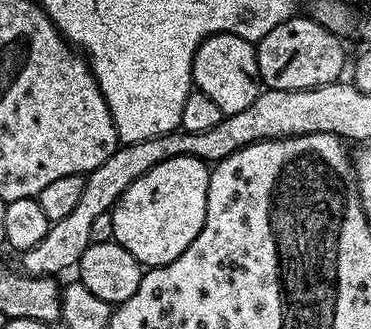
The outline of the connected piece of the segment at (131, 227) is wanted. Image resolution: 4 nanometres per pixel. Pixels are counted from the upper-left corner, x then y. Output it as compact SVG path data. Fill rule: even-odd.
M179 155L170 157L150 169L130 189L120 194L120 200L112 208L110 214L114 221L113 240L122 249L126 249L145 268L161 267L186 253L186 249L198 237L202 225L206 221L206 197L208 196L208 177L210 167L203 159L196 159L193 155Z

